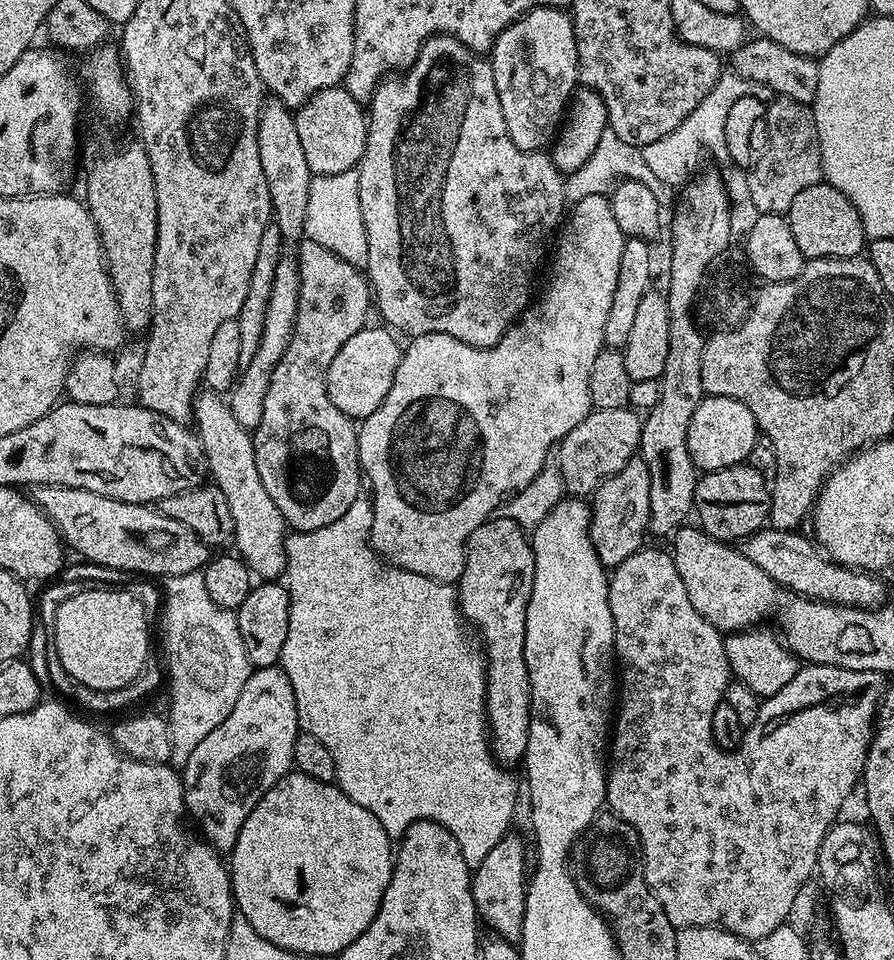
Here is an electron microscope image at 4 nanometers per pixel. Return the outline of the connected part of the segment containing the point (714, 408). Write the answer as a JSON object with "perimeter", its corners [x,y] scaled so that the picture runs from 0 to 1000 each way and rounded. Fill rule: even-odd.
{"perimeter":[[[789,411],[781,427],[776,427],[776,435],[772,435],[772,452],[770,453],[772,477],[784,493],[833,482],[839,469],[843,469],[847,453],[843,431],[839,431],[839,427],[830,423],[830,419],[811,413]]]}

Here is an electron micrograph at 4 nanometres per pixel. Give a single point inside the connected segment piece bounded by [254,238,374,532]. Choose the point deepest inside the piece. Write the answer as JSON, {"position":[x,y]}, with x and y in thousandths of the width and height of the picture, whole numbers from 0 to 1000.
{"position":[342,469]}

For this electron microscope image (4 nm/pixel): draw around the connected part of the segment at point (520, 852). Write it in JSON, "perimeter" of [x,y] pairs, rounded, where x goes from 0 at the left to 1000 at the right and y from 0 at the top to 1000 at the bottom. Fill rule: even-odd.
{"perimeter":[[[577,865],[569,866],[562,877],[556,877],[553,885],[539,894],[539,898],[528,909],[528,934],[532,953],[550,966],[549,970],[574,981],[581,980],[584,973],[584,960],[588,952],[588,926],[593,916],[593,896],[586,891],[593,883],[586,880]]]}

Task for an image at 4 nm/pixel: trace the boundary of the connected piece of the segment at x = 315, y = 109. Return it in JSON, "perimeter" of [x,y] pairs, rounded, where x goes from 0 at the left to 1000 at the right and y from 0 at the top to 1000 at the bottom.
{"perimeter":[[[383,90],[362,92],[352,96],[338,111],[330,114],[333,131],[333,148],[342,159],[342,173],[353,183],[368,183],[395,178],[402,172],[412,147],[413,122],[405,114],[404,105],[397,104]]]}

